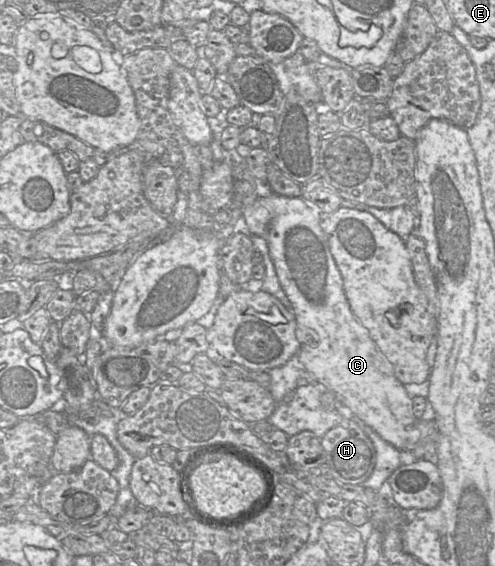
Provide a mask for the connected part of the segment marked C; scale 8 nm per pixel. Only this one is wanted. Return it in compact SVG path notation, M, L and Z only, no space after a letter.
M270 187L265 188L259 203L267 207L272 216L265 239L279 283L293 308L301 365L327 391L336 395L350 416L372 428L398 450L412 450L419 431L411 399L395 377L392 364L351 311L341 273L320 226L322 214L301 196L278 195Z

